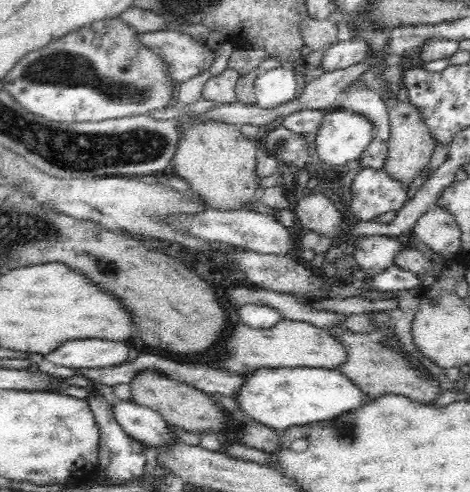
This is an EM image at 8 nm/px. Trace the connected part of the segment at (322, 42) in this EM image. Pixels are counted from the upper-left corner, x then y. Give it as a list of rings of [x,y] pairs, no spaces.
[[[306,17],[301,22],[300,34],[303,37],[303,44],[312,51],[326,51],[336,44],[341,38],[341,31],[333,20],[312,20]]]

